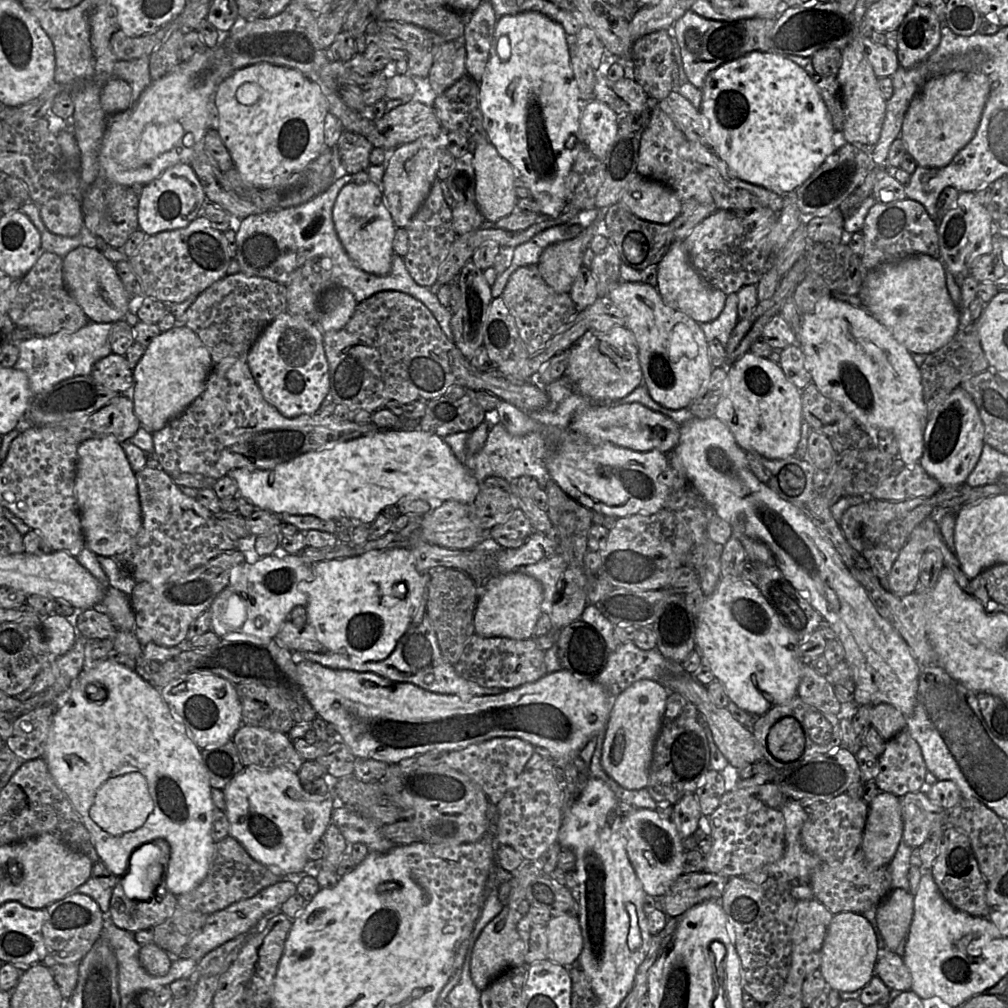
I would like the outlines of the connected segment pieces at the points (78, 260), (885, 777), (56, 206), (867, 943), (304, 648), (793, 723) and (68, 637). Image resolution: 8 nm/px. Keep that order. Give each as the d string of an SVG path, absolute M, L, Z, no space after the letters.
M80 246L69 252L63 258L63 280L67 291L82 308L89 322L115 323L133 309L134 305L129 301L128 294L115 270L115 263L107 260L97 248Z
M907 730L886 742L878 761L879 773L873 782L881 791L899 798L920 792L927 767L919 744Z
M66 193L38 206L41 219L51 233L64 237L75 237L81 232L83 214L76 195Z
M850 911L833 915L821 949L820 971L830 989L862 990L874 975L878 945L870 922L859 913Z
M308 614L307 622L302 627L295 626L287 619L273 640L291 652L320 653L325 651L317 638L314 627L308 622Z
M784 717L771 727L767 737L767 745L777 760L794 762L804 752L804 731L795 718Z
M56 614L42 619L42 631L53 658L67 653L75 643L75 632L68 620Z

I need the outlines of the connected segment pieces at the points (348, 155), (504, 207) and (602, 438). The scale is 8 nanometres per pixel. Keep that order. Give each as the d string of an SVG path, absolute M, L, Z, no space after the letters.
M343 130L336 142L340 161L348 174L366 170L373 145L362 135Z
M490 141L476 144L473 167L476 180L475 202L484 219L497 221L513 212L518 198L515 193L515 170Z
M634 402L615 406L592 405L573 416L569 429L592 443L611 443L637 452L658 450L669 455L679 443L680 427L669 416Z

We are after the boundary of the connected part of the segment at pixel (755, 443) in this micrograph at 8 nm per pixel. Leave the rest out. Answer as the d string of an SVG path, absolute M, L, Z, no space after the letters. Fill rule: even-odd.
M752 352L745 353L733 364L725 366L728 367L726 388L716 406L715 417L729 428L744 451L754 451L768 459L782 459L794 455L801 437L802 390L787 379L779 363Z

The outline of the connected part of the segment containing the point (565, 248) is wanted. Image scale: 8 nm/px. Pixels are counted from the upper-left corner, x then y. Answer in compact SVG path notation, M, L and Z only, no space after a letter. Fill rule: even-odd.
M583 232L575 238L549 245L540 255L537 267L544 281L558 293L570 292L571 286L583 265L582 259L586 246L583 243Z

